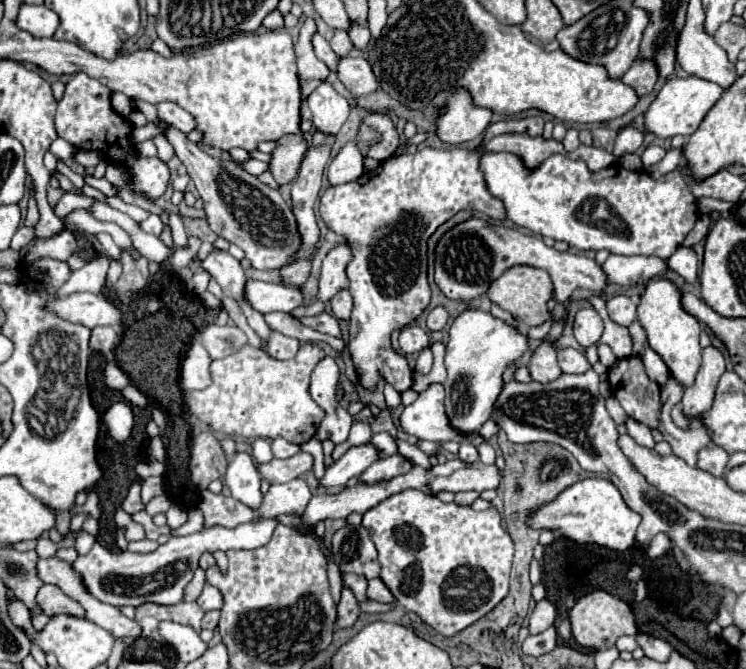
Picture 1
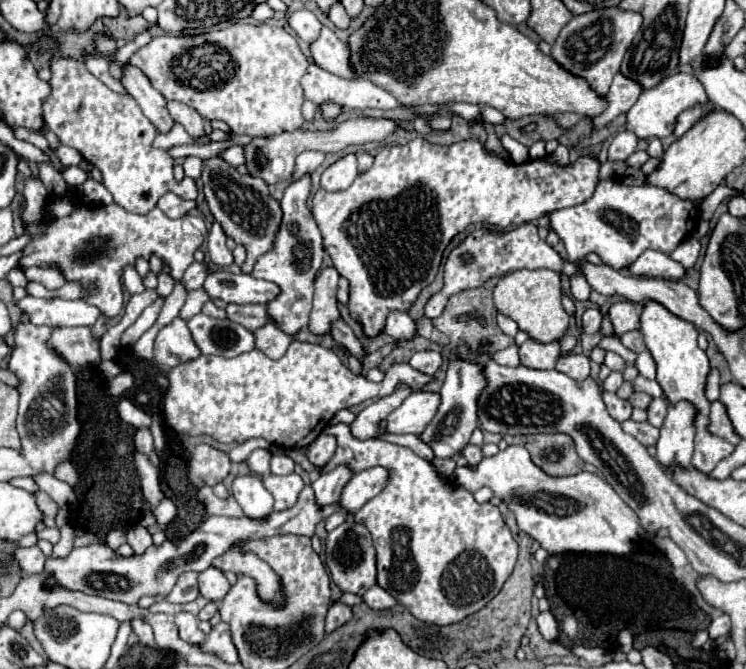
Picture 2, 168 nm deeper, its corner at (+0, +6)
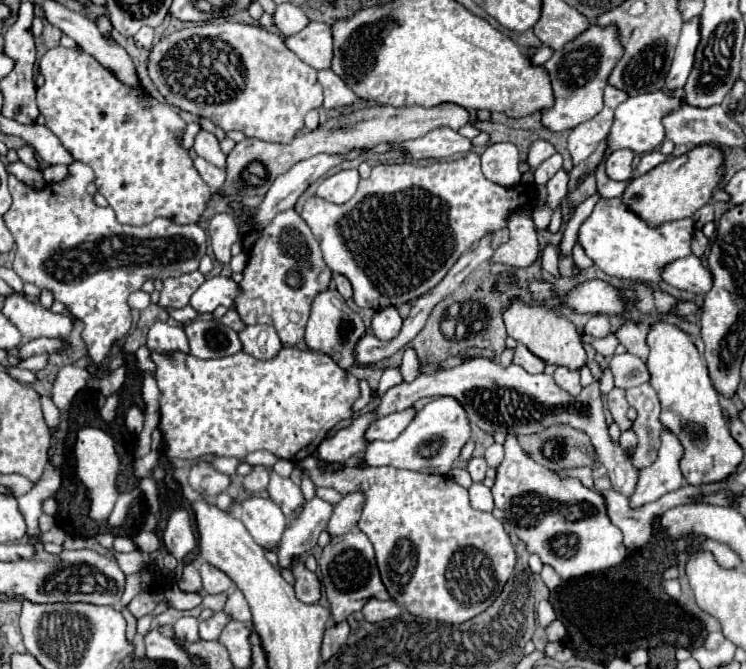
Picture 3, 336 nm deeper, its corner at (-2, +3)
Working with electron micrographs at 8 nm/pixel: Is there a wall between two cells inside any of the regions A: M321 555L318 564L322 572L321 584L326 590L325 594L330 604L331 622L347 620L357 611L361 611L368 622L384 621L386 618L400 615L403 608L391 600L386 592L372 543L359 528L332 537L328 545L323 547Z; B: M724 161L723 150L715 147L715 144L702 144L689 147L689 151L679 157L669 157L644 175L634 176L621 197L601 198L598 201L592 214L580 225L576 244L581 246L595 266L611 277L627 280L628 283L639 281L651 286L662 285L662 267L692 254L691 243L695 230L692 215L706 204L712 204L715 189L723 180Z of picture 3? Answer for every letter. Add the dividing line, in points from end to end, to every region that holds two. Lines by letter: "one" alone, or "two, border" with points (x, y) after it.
A: two, border (390, 600), (370, 598), (361, 607), (361, 610)
B: two, border (621, 197), (621, 200), (630, 209), (650, 225), (660, 224), (665, 220), (691, 216)

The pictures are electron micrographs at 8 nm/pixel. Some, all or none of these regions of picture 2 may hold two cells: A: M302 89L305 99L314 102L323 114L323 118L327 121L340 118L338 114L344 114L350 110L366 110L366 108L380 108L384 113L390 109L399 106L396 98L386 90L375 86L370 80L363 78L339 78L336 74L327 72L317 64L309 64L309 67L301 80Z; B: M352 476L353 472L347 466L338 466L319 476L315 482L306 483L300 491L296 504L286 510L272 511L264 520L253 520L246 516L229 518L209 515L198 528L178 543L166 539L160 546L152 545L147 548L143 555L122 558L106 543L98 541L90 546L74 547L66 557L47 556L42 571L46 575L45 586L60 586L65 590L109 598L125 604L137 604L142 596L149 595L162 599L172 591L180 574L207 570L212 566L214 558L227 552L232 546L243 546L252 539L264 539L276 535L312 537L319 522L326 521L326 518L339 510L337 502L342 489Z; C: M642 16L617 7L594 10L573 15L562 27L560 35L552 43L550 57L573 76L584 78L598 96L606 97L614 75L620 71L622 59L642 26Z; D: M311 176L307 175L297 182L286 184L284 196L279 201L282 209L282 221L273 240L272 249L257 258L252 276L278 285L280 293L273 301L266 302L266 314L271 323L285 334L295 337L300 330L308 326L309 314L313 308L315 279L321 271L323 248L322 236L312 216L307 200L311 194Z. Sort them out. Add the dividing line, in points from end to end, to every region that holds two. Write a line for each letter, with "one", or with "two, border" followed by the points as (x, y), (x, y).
A: two, border (318, 107), (323, 102), (331, 101), (337, 103), (344, 111)
B: two, border (310, 484), (315, 502), (319, 506), (336, 505)
C: one
D: one

